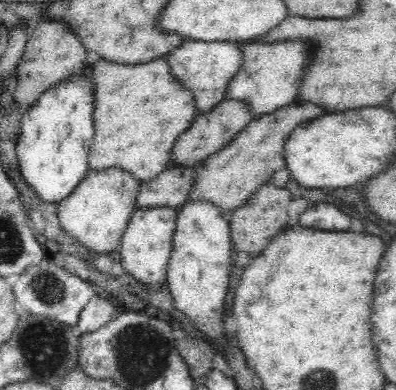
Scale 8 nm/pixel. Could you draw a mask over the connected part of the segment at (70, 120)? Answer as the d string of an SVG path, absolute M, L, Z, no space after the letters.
M82 68L69 81L45 90L22 115L16 144L19 172L41 202L58 204L67 198L90 170L88 156L93 142L94 98L88 70Z

